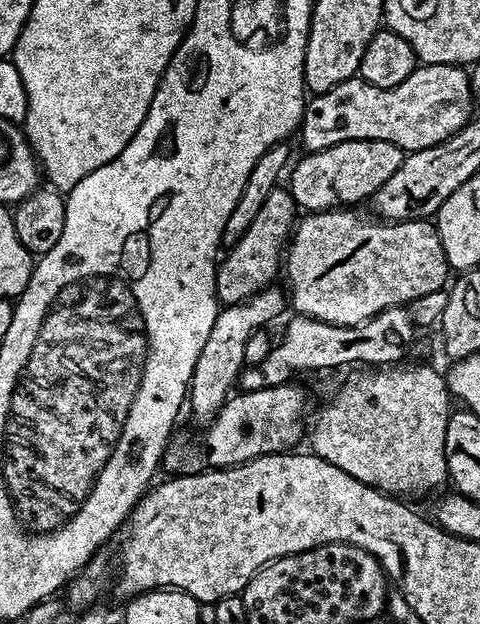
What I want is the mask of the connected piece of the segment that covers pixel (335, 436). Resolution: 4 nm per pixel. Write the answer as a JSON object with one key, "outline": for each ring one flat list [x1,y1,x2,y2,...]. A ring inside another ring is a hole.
{"outline":[[416,364,413,368,388,366,383,370,360,370,332,396,332,401,310,424,311,451,318,458,346,470,350,478,378,488,397,498,424,496,436,492,449,483,446,466,446,426,450,415,448,381,439,376,428,364]]}

